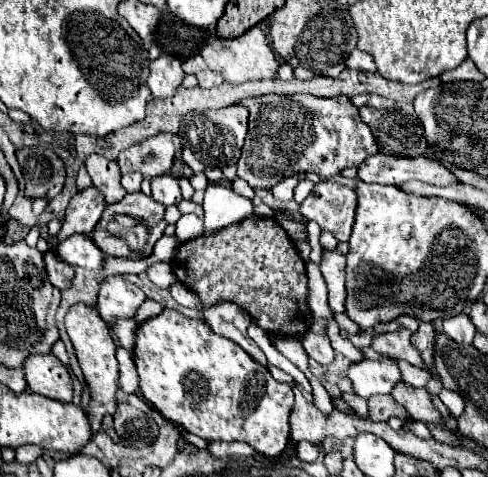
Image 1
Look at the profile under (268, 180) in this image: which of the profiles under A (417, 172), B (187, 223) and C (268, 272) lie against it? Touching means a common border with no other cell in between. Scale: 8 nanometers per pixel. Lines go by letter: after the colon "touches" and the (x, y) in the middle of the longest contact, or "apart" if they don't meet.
A: touches (367, 157)
B: apart
C: apart

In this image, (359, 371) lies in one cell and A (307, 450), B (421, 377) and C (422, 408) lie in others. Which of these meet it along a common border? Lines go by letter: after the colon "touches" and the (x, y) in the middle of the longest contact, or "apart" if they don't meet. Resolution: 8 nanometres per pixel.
A: apart
B: touches (399, 370)
C: touches (394, 387)

